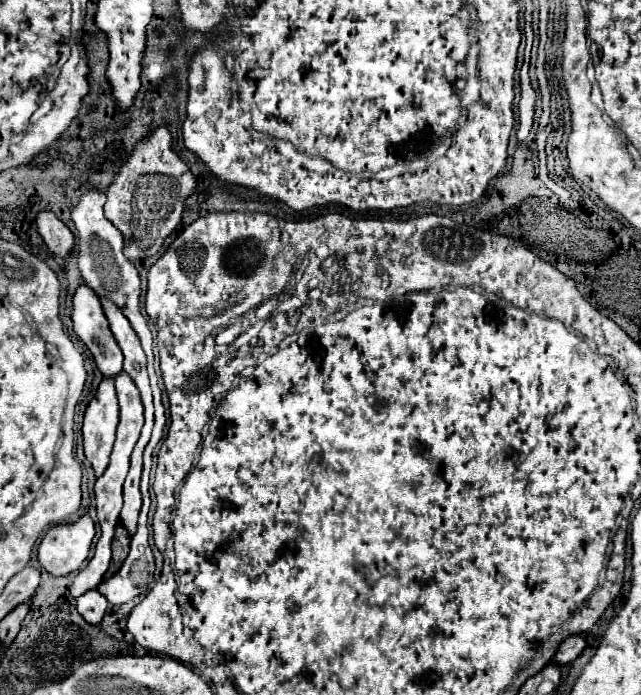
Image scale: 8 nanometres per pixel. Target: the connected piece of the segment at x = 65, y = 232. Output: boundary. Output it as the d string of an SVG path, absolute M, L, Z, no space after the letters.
M52 211L38 213L36 225L38 225L38 233L42 235L48 251L56 259L62 259L62 261L68 259L72 249L74 249L74 235L72 235L72 231Z

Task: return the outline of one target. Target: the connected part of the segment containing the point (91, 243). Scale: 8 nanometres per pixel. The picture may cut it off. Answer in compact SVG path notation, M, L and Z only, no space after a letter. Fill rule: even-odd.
M98 189L86 191L80 199L80 203L76 207L72 207L72 221L80 233L80 245L78 245L78 265L82 271L82 277L86 281L86 285L102 299L112 301L116 307L120 307L120 311L126 315L126 319L130 321L132 329L136 331L142 349L148 357L148 373L150 373L150 385L152 385L152 393L154 393L154 431L152 431L152 439L146 445L144 451L144 471L146 475L150 475L150 467L152 467L152 451L156 447L156 443L162 439L162 431L166 425L166 417L164 417L164 405L160 401L160 389L156 383L156 373L154 373L154 353L152 353L152 333L148 329L148 323L144 319L144 315L140 313L140 275L136 271L136 267L132 263L126 261L124 253L122 253L122 233L104 217L104 203L106 203L106 195L100 193Z

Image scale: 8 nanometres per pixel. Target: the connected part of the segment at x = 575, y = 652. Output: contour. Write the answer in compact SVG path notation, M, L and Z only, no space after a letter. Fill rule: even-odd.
M584 635L582 637L568 637L568 641L564 641L564 645L560 645L560 649L556 651L552 663L554 665L566 665L566 663L574 661L582 653L584 647L586 647Z

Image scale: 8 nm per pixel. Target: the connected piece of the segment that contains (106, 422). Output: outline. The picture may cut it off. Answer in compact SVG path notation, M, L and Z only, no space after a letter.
M102 379L94 399L84 413L84 455L90 461L96 477L100 477L110 461L118 425L118 401L112 379Z

